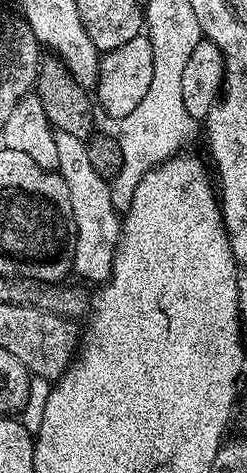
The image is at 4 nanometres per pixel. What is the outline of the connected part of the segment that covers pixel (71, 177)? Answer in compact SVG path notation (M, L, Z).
M64 132L54 135L60 163L58 173L65 178L65 186L69 186L69 202L75 219L74 275L94 282L108 280L121 235L121 212L115 207L112 185L91 167L86 141Z

